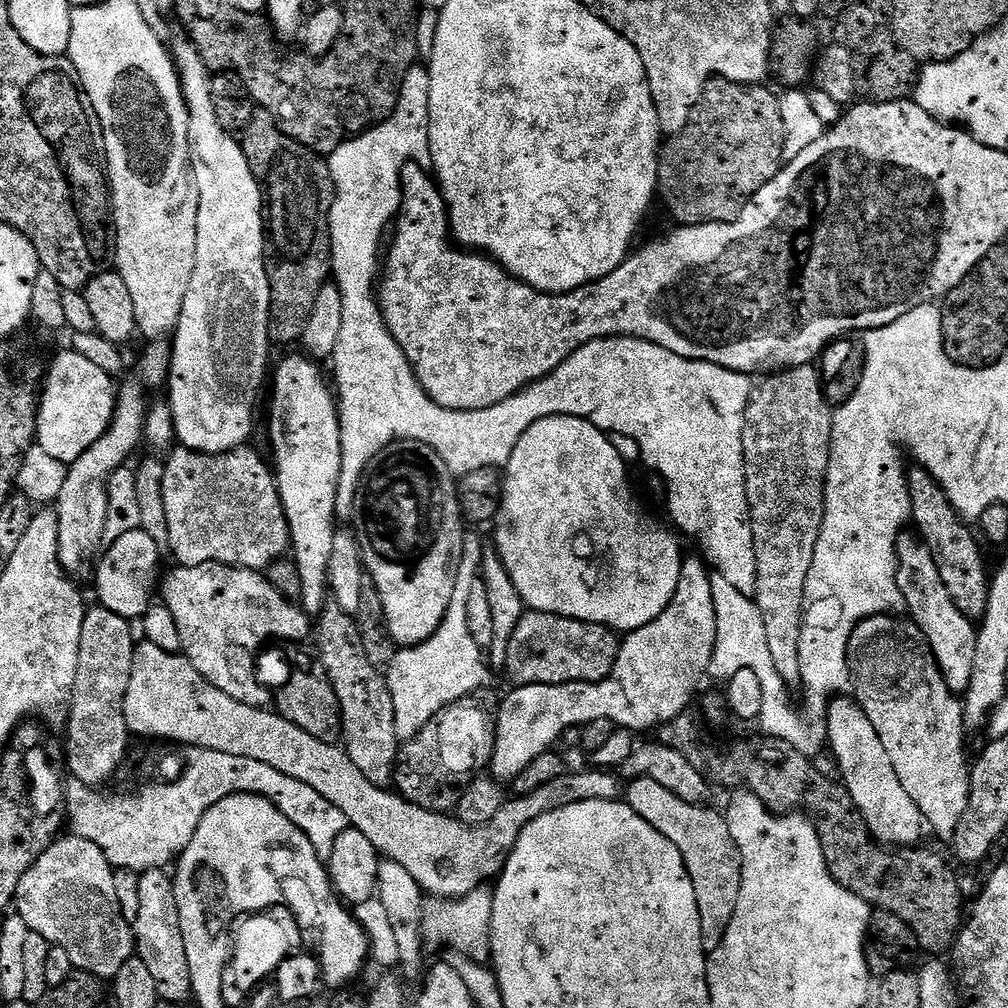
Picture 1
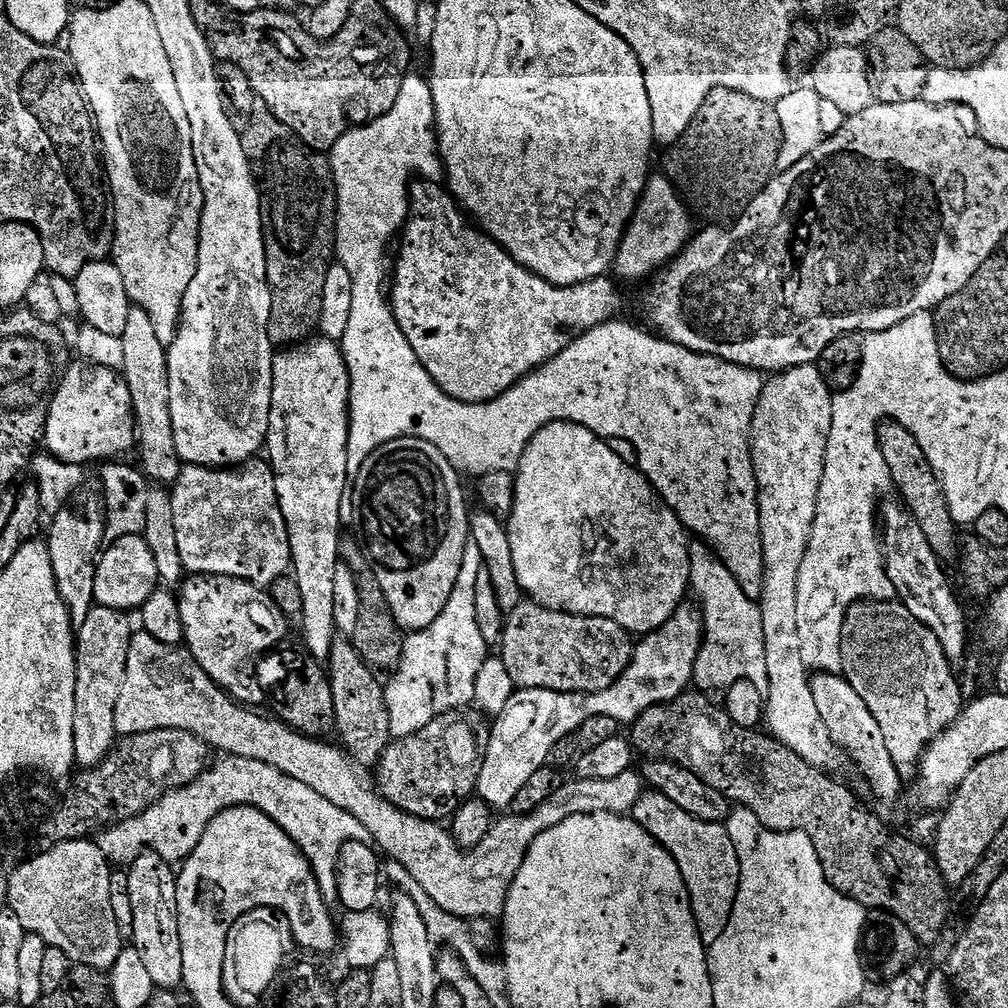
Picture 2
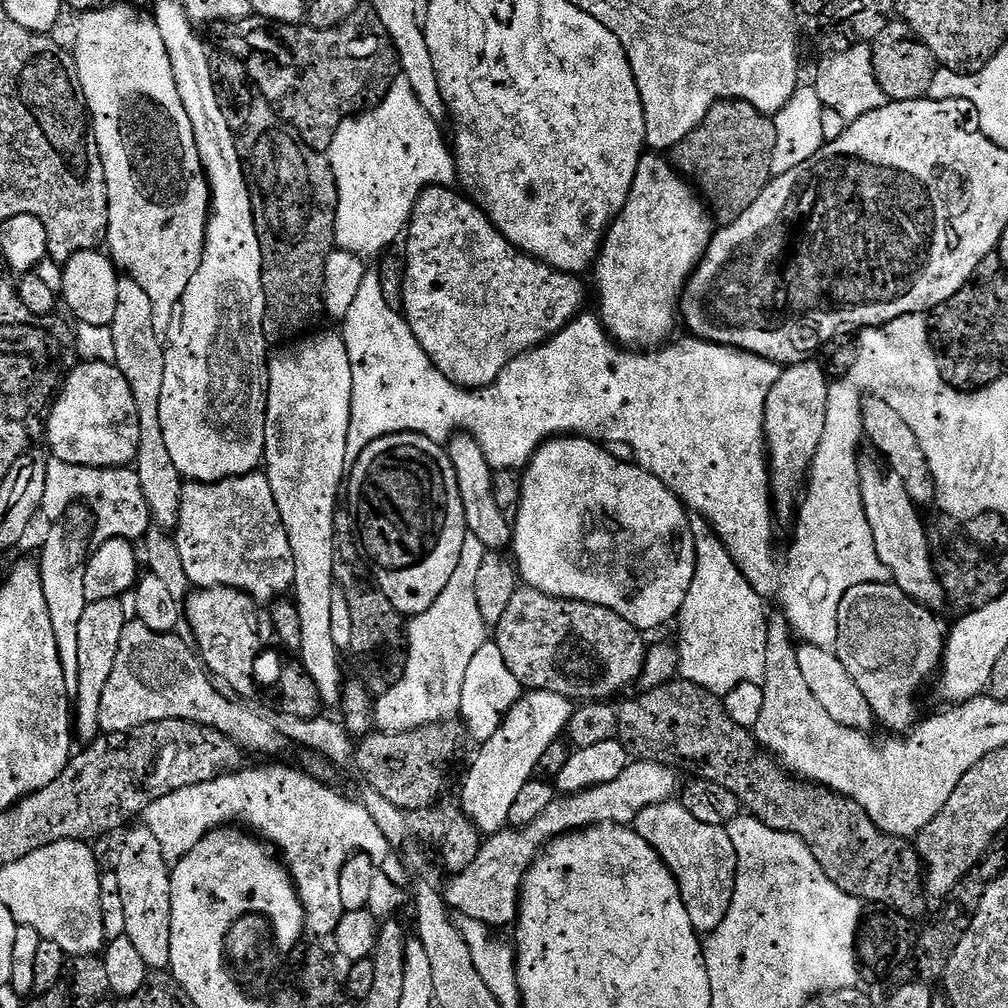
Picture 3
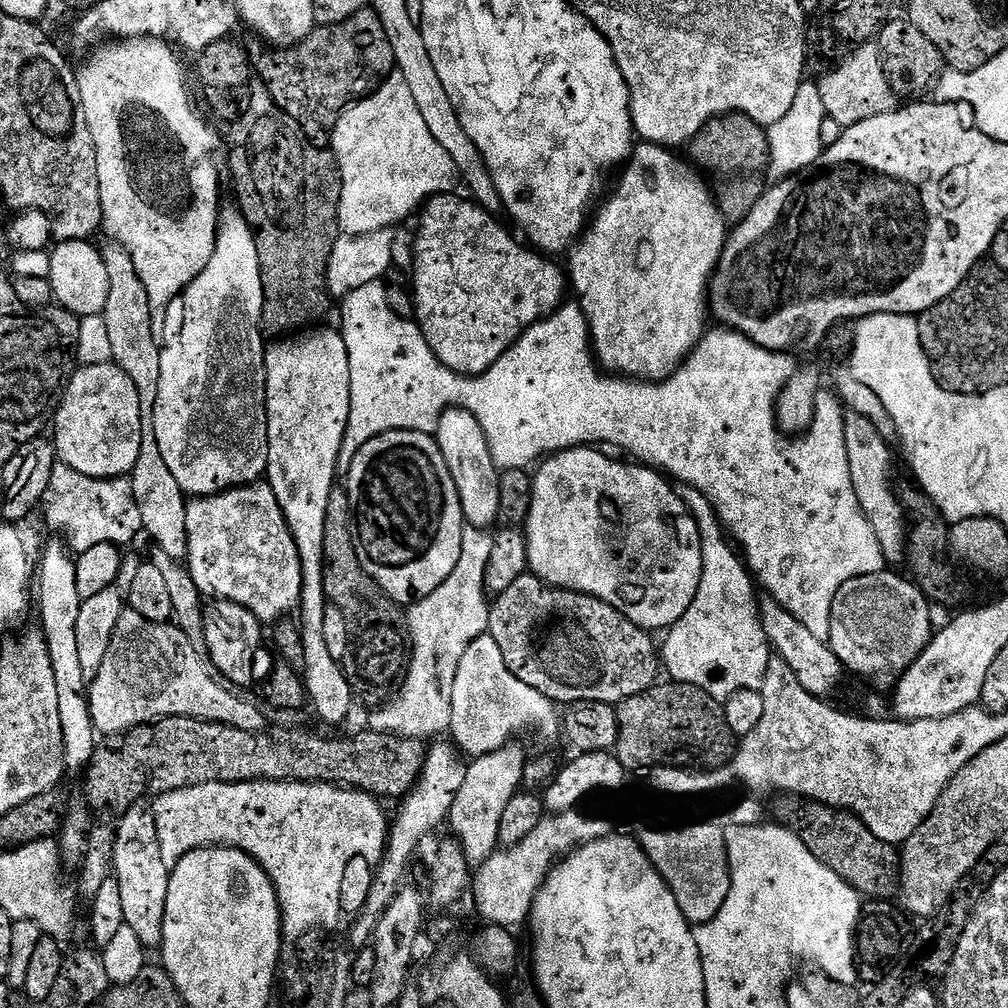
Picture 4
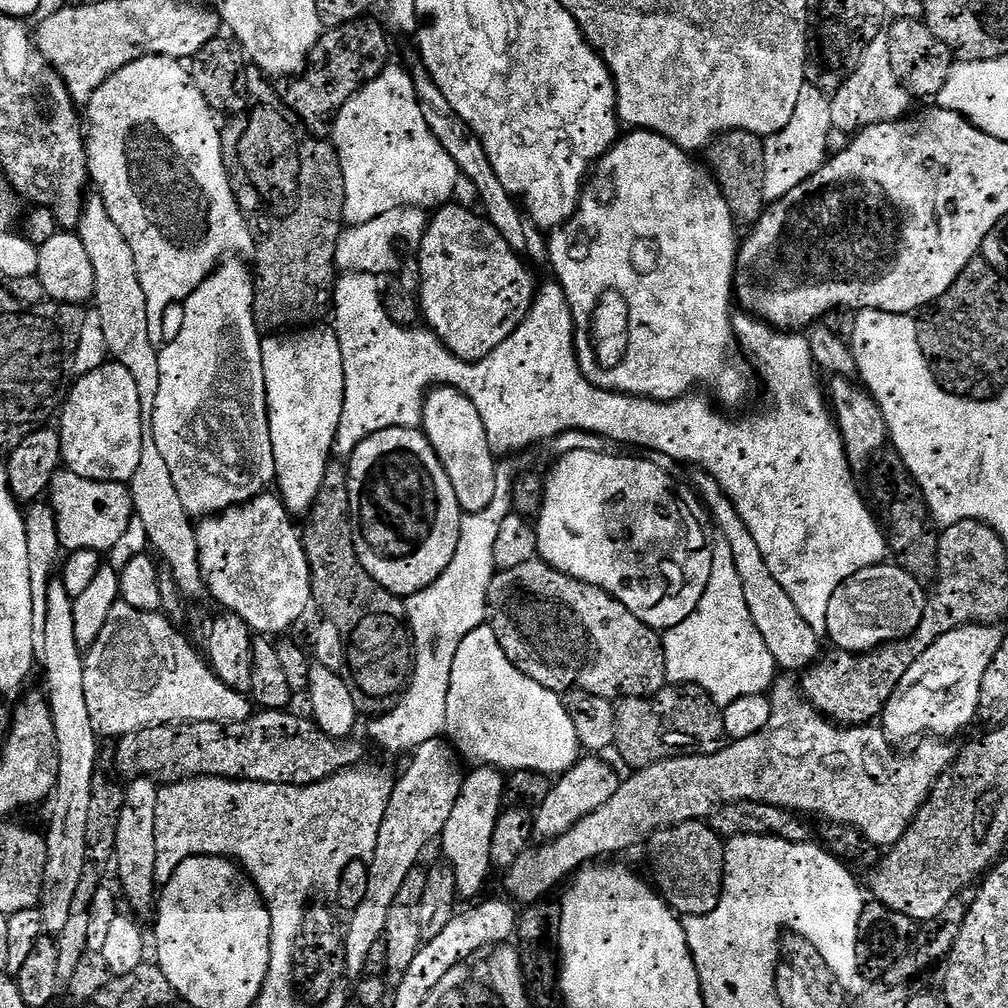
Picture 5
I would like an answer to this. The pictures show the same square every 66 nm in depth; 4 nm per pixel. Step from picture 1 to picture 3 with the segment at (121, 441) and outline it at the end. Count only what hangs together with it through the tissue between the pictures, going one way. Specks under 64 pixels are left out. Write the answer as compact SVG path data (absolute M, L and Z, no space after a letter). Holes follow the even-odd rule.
M83 503L73 504L62 519L55 521L44 540L44 549L38 555L42 594L46 594L46 610L50 610L50 623L54 625L54 642L58 642L58 658L62 658L62 670L66 678L66 690L70 694L78 690L78 622L88 605L86 598L86 566L90 555L88 543L94 532L94 516Z

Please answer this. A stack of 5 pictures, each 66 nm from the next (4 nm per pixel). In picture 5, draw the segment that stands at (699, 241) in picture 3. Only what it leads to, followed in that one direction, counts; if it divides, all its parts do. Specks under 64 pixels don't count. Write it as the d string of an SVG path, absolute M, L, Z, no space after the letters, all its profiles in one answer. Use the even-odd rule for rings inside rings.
M632 130L627 133L629 136L621 135L619 139L609 148L607 154L601 156L594 165L594 175L585 183L580 200L576 203L575 211L570 219L563 226L555 229L551 233L552 236L548 240L548 260L552 263L551 275L554 277L557 284L562 286L562 290L566 294L568 304L572 308L572 323L574 325L574 343L576 345L576 361L580 364L580 373L596 388L603 388L605 392L618 392L625 396L639 396L646 400L679 400L682 396L687 396L696 387L701 384L704 388L713 388L716 391L716 396L724 404L740 404L744 400L744 376L738 369L732 365L732 332L734 333L734 315L732 316L732 304L734 308L734 277L736 275L736 253L738 251L738 236L736 240L737 225L734 223L732 215L724 202L724 196L721 195L719 188L716 186L716 181L703 167L699 168L695 164L693 157L687 152L683 152L677 144L670 143L664 136L657 135L656 132L646 132L643 130Z

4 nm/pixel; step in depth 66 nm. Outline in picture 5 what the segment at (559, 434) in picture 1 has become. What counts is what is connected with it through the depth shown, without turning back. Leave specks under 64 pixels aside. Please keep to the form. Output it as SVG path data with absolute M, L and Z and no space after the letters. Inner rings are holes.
M599 450L566 452L559 459L560 461L553 466L552 473L547 473L544 482L544 500L540 503L540 514L534 520L536 556L551 571L567 579L578 580L589 589L608 593L618 602L622 602L622 606L626 606L630 614L634 614L650 629L667 630L686 622L686 618L694 614L704 593L706 582L710 580L711 551L706 550L706 542L704 546L705 529L694 520L692 514L684 511L679 498L673 492L673 485L670 479L668 480L667 474L658 465L651 464L648 460L635 460L632 456L603 456Z

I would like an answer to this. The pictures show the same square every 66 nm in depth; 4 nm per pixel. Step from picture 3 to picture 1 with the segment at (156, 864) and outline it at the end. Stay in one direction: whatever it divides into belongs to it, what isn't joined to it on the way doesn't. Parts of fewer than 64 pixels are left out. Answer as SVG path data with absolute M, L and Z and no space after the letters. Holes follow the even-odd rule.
M151 868L149 872L139 873L138 880L140 882L134 891L134 897L139 901L139 913L134 917L136 956L146 962L163 1003L180 1004L183 1000L191 1001L190 962L186 962L186 942L182 942L182 926L178 918L173 877L165 869Z

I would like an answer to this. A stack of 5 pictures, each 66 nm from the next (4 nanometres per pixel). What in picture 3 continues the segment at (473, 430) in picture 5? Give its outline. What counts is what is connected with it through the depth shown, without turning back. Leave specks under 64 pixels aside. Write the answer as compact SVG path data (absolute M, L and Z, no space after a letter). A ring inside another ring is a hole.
M457 434L448 441L446 451L458 478L458 494L462 494L462 510L466 514L468 534L478 538L487 551L504 552L512 543L514 528L509 520L502 518L502 510L498 510L492 481L494 469L486 462L482 448L473 436Z

